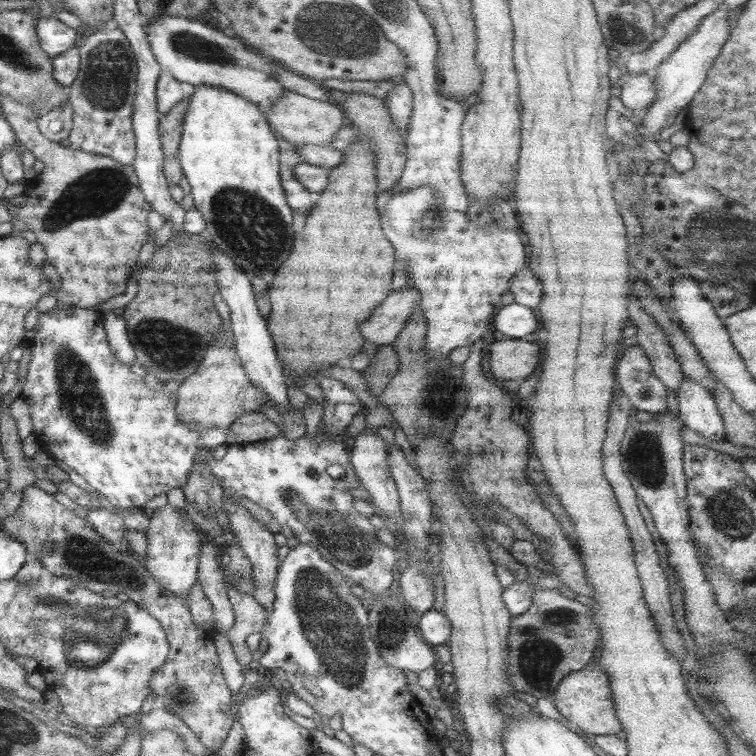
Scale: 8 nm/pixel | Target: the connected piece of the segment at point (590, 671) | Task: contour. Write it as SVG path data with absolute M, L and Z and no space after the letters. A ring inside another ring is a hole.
M594 665L568 674L555 689L553 698L558 713L587 736L610 736L622 731L614 712L610 679Z

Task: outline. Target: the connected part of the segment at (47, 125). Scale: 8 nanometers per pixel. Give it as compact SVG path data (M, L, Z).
M66 100L60 108L54 108L54 110L40 115L37 126L48 140L59 143L64 138L69 138L73 127L73 110L70 102Z

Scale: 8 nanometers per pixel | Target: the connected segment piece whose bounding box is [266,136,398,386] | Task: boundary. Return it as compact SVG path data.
M358 136L354 142L350 142L348 144L348 148L342 152L342 155L344 155L344 158L342 158L342 162L336 166L336 168L328 169L328 185L326 186L326 189L318 194L316 196L316 202L314 204L314 207L311 209L311 212L309 213L309 216L306 218L306 226L304 226L304 230L300 232L300 234L296 234L296 248L292 248L292 252L290 252L290 256L284 260L284 264L282 266L279 266L279 270L274 273L274 278L272 278L271 282L269 283L269 286L266 290L266 293L268 295L268 300L270 301L270 306L272 306L272 311L270 312L270 316L268 316L268 322L267 322L267 330L270 332L270 336L272 336L276 348L276 354L278 355L279 362L282 363L282 368L284 370L284 376L287 378L287 384L289 386L299 386L298 378L302 380L302 378L308 378L308 376L312 376L312 372L318 372L320 368L324 368L325 366L330 366L330 364L336 364L336 361L342 360L342 358L351 358L355 354L359 352L363 352L362 345L365 343L365 340L362 338L362 333L360 333L362 322L366 322L368 320L368 316L372 314L372 310L390 294L390 290L392 290L392 286L390 286L390 280L392 280L392 270L394 270L394 264L397 265L397 262L394 262L394 248L390 246L390 242L384 238L384 234L382 234L382 230L380 230L380 214L378 214L378 210L376 210L376 198L377 198L377 177L376 177L376 166L374 166L374 159L376 159L376 156L374 156L374 152L372 152L372 148L370 148L370 144L368 147L364 147L364 143L368 143L366 139L364 139L362 136Z

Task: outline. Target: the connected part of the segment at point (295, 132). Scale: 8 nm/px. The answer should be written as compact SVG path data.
M284 90L282 96L270 104L265 116L270 128L294 146L330 145L338 129L347 124L347 118L340 105L333 101L315 100L289 90Z

